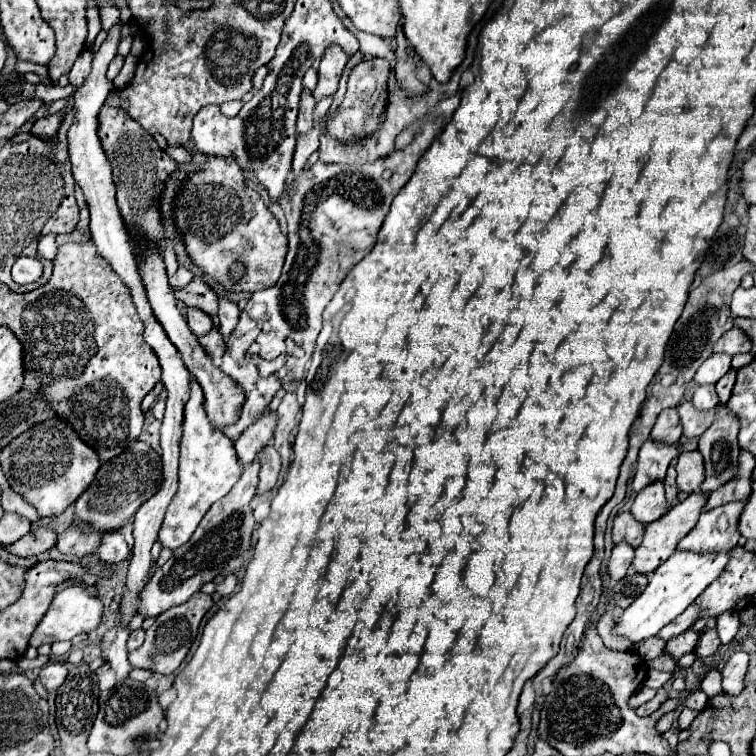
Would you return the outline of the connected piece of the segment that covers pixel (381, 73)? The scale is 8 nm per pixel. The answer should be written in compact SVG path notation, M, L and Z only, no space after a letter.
M371 58L371 60L361 60L349 74L347 80L347 94L335 112L333 120L327 126L327 134L341 140L341 142L351 142L351 140L361 140L365 136L371 136L379 124L381 116L385 114L385 102L387 102L387 78L389 78L389 62L383 58Z

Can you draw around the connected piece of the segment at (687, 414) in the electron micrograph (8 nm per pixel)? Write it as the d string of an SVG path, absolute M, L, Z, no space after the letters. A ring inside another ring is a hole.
M681 402L677 406L677 410L679 410L679 416L681 416L681 424L683 424L683 436L687 436L687 438L699 438L709 428L709 424L713 422L713 416L717 414L719 406L721 404L717 404L709 412L695 412L695 408L693 408L691 402Z

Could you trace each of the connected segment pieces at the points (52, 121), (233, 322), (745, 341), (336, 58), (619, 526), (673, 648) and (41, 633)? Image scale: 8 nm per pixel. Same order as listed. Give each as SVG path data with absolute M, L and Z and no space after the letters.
M59 112L57 114L49 114L45 118L39 118L31 126L31 134L39 136L39 138L49 138L49 136L53 136L57 132L61 120L63 120L63 116Z
M219 298L219 332L221 332L221 336L227 340L231 334L233 334L233 330L237 328L237 320L239 320L239 308L237 308L237 304L233 304L233 302L229 302L229 300L225 300L225 298Z
M731 328L729 332L725 332L721 336L721 340L715 344L715 352L725 352L729 356L735 354L743 354L749 352L753 348L753 342L749 340L749 336L745 336L745 332L741 332L741 328Z
M331 46L329 50L325 50L325 54L319 62L319 84L313 90L315 100L323 100L337 92L339 78L343 74L343 68L347 62L349 62L349 56L339 46Z
M621 512L613 520L613 542L629 542L633 548L641 544L641 536L645 536L645 526L635 520L631 512Z
M685 630L681 636L675 636L673 640L669 640L665 644L665 654L673 656L675 660L681 658L683 654L687 652L693 652L695 644L697 644L697 638L699 638L699 632L693 632L693 630Z
M67 586L55 594L47 614L43 616L41 624L35 628L29 644L39 648L41 644L53 644L57 640L71 640L77 634L91 634L103 618L103 602L99 596L93 596L87 586Z

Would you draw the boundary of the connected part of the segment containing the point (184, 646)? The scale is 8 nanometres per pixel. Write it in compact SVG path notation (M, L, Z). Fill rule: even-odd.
M197 592L191 596L189 602L181 604L181 606L173 606L167 612L163 612L161 616L157 616L155 624L151 628L147 628L147 636L141 648L137 648L135 652L129 654L129 662L135 668L149 668L153 672L159 674L171 674L179 668L179 664L183 662L183 658L187 656L191 644L197 638L197 630L199 630L199 622L201 618L207 614L207 610L213 606L213 600L209 594Z

